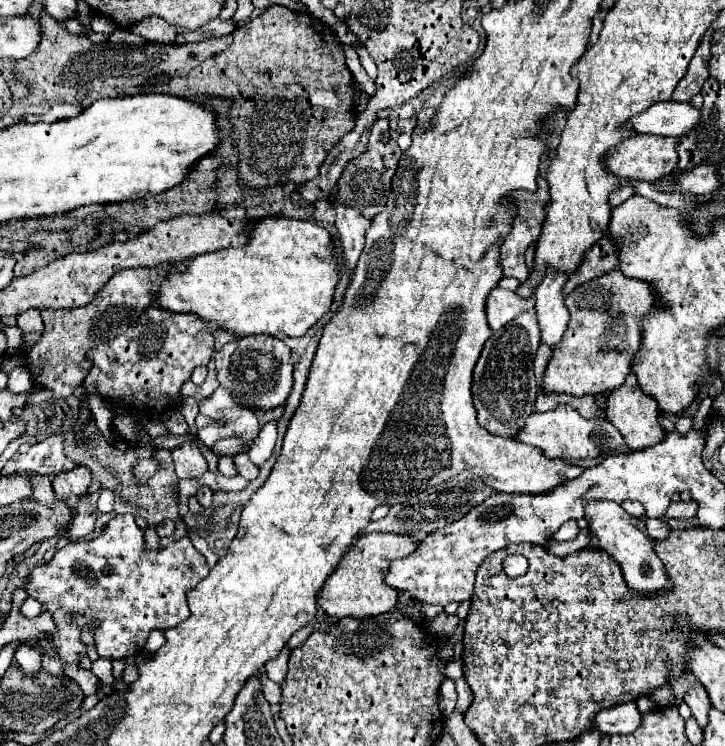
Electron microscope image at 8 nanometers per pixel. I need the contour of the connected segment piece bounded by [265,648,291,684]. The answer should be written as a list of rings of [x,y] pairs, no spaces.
[[[283,648],[281,654],[279,654],[275,660],[269,660],[269,662],[265,664],[265,672],[267,672],[267,676],[269,676],[273,682],[277,682],[277,684],[281,684],[281,682],[285,680],[289,654],[291,654],[291,650],[289,650],[289,648]]]

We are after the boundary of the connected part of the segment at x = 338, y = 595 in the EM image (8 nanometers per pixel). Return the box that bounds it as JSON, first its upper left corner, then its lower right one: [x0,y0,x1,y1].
[319,532,417,618]

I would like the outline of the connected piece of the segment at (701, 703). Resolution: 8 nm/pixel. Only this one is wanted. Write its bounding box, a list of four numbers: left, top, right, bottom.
[683,684,709,728]

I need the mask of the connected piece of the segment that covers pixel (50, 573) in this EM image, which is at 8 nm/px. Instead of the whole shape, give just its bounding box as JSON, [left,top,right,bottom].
[25,514,209,678]

